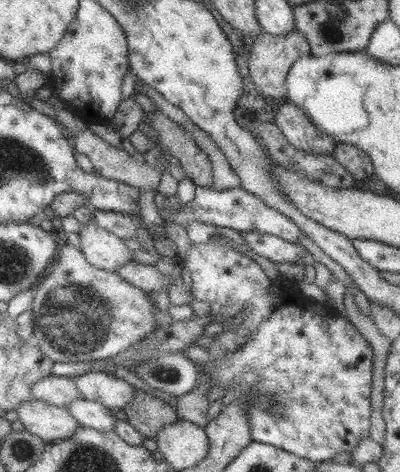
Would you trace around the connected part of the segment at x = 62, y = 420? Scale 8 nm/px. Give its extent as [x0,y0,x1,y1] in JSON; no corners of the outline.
[16,401,81,443]

